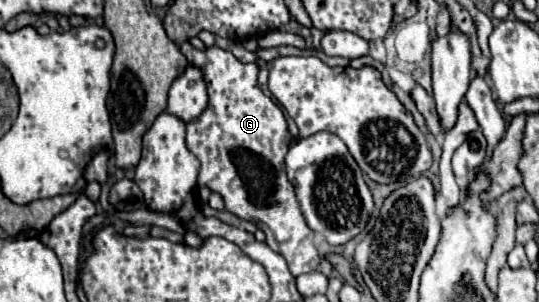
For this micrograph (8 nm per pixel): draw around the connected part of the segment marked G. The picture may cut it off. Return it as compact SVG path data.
M183 42L179 48L191 64L195 64L203 70L203 78L207 82L207 92L209 92L209 104L203 110L203 114L197 120L187 124L187 148L201 162L197 184L207 186L209 190L221 194L225 200L225 208L231 214L235 214L243 220L249 220L259 230L263 230L267 236L267 240L265 240L267 246L285 258L293 276L313 272L319 266L321 258L313 244L313 232L307 226L301 206L297 202L295 188L287 180L287 174L285 174L285 154L287 154L291 142L295 140L295 136L289 134L281 108L269 96L265 96L261 92L261 88L257 84L259 66L255 62L243 64L231 52L221 50L217 46L207 48L207 50L197 50L189 42Z

